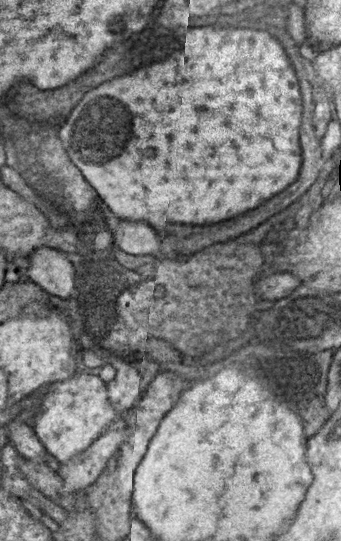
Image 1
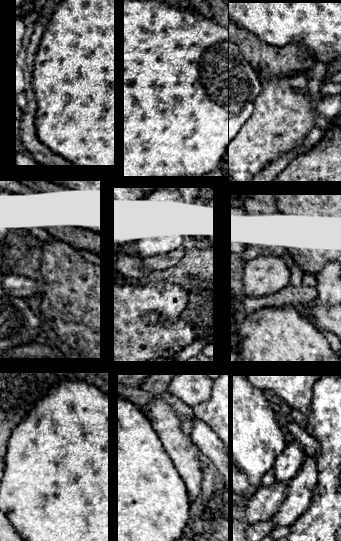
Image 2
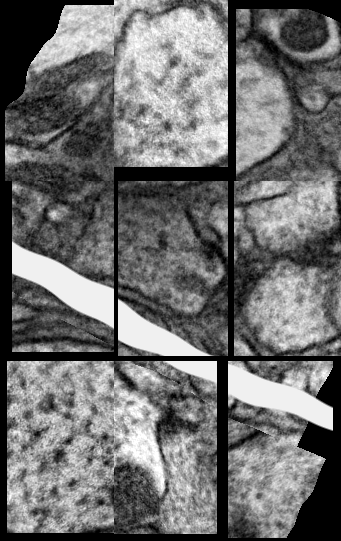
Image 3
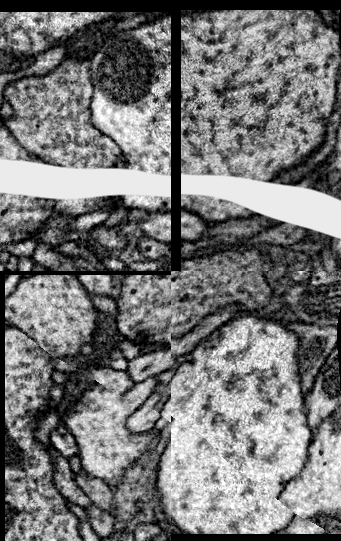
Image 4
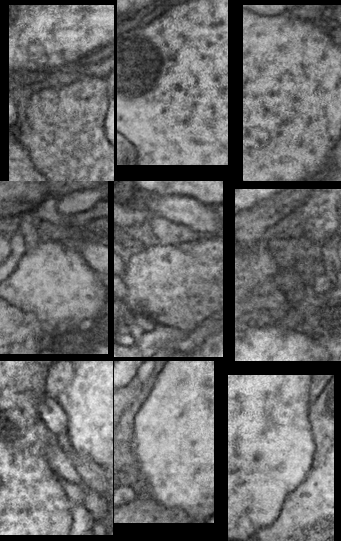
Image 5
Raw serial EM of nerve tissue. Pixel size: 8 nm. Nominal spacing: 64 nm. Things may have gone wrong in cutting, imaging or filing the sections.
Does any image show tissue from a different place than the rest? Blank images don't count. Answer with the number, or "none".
none

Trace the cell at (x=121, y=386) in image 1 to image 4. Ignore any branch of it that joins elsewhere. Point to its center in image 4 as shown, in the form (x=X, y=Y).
(x=144, y=368)

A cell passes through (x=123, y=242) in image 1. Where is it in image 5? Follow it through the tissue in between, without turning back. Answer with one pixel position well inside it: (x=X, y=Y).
(x=189, y=211)

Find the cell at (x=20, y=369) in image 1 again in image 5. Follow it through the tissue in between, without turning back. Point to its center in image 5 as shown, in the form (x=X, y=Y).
(x=54, y=281)

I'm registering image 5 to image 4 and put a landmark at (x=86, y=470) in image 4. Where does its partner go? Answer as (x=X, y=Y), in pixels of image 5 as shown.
(x=72, y=441)

